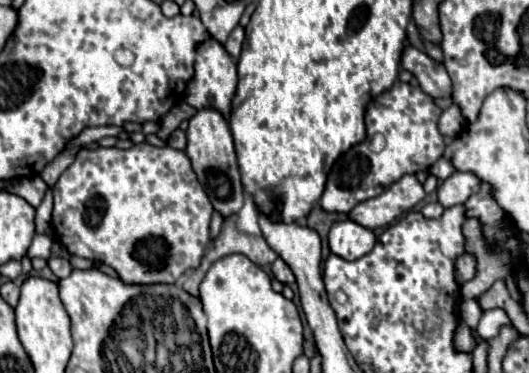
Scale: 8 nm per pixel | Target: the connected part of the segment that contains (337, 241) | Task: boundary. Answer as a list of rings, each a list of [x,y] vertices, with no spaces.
[[[349,219],[339,221],[329,231],[329,247],[331,251],[347,261],[361,259],[367,255],[375,245],[375,233],[371,229],[365,229],[357,223],[351,223]]]

